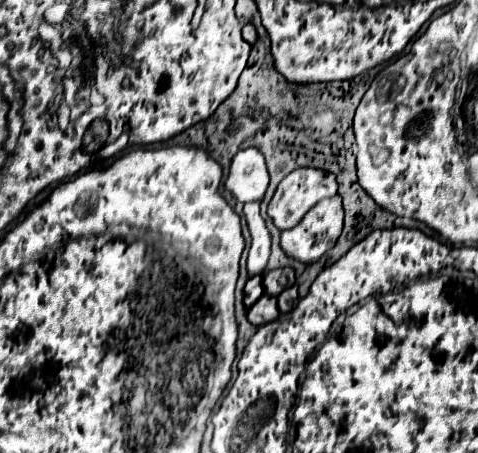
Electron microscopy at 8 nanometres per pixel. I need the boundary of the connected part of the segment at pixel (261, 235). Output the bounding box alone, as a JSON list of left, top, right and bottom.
[245,202,271,276]

